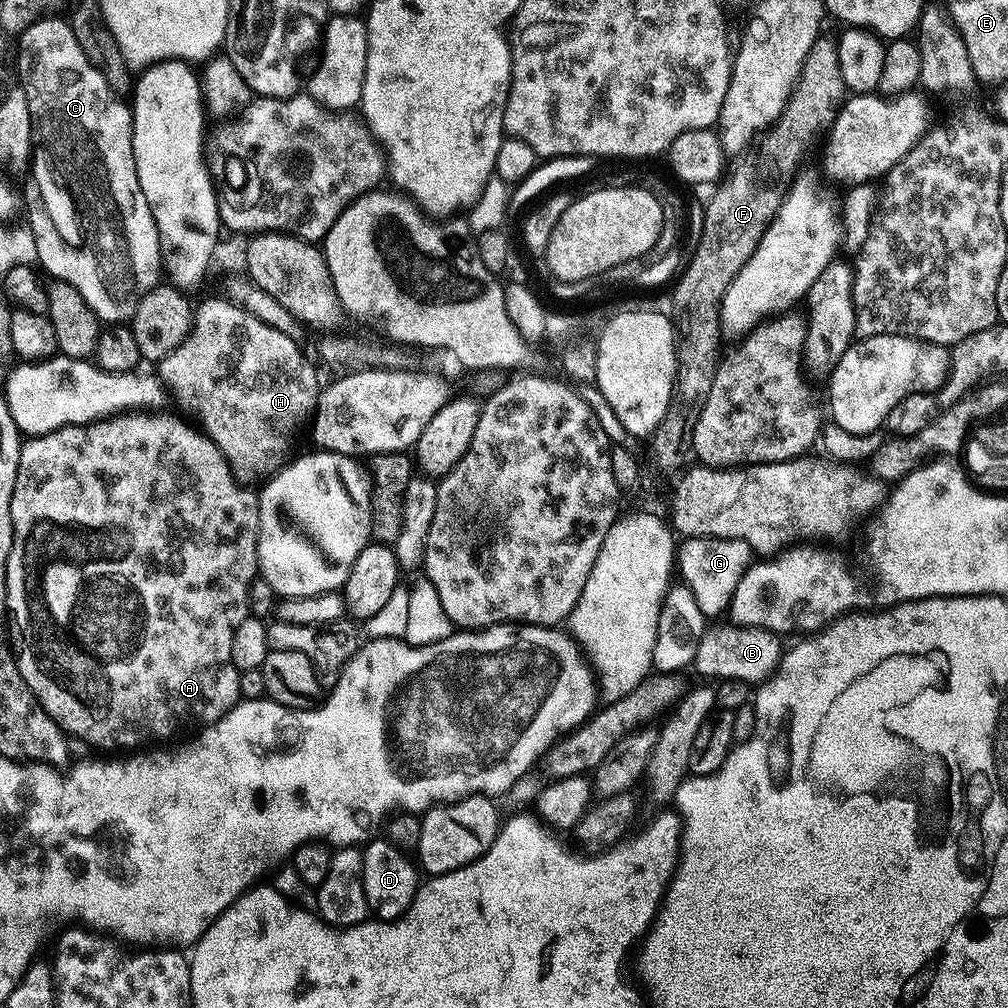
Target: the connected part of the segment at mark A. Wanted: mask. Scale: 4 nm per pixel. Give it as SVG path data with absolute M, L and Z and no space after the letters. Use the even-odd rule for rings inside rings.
M128 410L123 414L105 416L103 419L94 420L88 424L72 424L63 428L56 428L47 432L46 435L34 436L25 439L20 446L20 461L18 462L18 474L14 482L14 494L10 502L10 518L12 519L12 542L18 548L24 540L24 554L26 554L26 574L20 578L22 582L22 600L24 606L15 612L14 619L24 627L24 645L18 648L18 663L20 673L26 682L26 686L36 695L36 700L44 707L44 713L59 724L61 729L69 737L77 736L80 740L85 740L88 744L93 744L96 748L120 748L116 750L130 750L135 746L140 746L147 736L168 736L172 732L172 727L179 720L201 720L201 725L213 724L218 718L225 716L237 702L241 699L240 694L240 671L232 665L232 647L234 646L234 634L236 628L242 626L244 620L249 619L248 612L248 587L252 584L252 579L257 579L258 565L256 562L256 535L260 529L260 506L258 496L255 491L245 490L239 482L232 477L232 471L228 465L228 459L222 454L222 450L216 445L203 431L197 430L187 419L179 420L176 416L167 416L164 412L154 412L156 410ZM60 586L68 590L68 612L62 614L60 606Z

